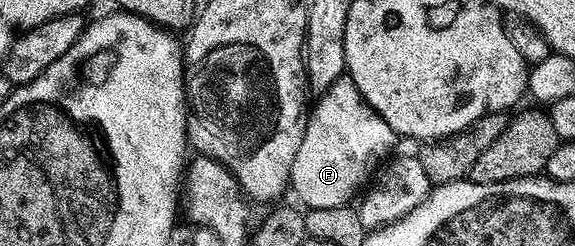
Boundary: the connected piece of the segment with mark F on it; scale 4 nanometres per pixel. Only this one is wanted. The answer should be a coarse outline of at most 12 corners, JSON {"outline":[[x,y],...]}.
{"outline":[[347,74],[290,172],[306,209],[349,204],[399,140]]}

